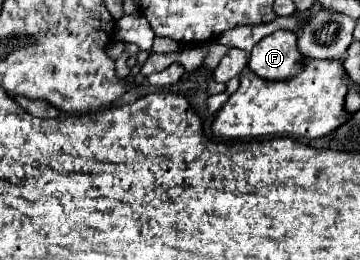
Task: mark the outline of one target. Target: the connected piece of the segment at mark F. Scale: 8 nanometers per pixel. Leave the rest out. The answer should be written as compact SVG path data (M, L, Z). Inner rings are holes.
M276 31L276 33L264 37L250 51L250 57L248 57L250 71L254 71L262 79L290 79L290 77L294 77L302 67L302 65L298 65L302 55L296 47L296 41L298 41L298 37L294 31Z

